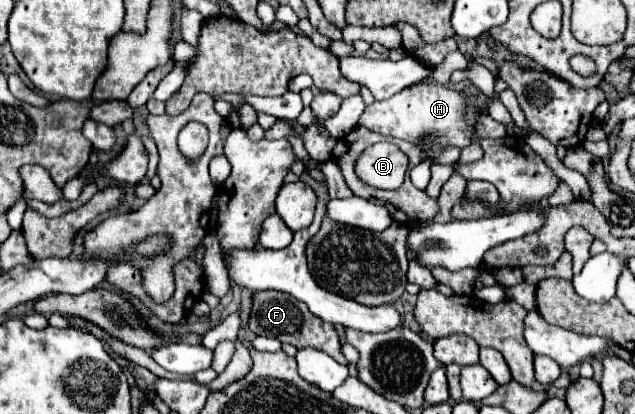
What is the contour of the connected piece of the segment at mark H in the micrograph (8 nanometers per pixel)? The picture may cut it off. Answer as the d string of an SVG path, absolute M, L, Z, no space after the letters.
M415 84L391 96L389 100L369 104L359 118L359 126L365 126L377 134L403 138L411 144L417 144L421 138L431 136L437 140L439 148L445 148L445 146L465 148L471 144L471 138L475 132L473 124L467 122L465 108L467 108L467 102L463 94L457 90L451 90L439 84Z

